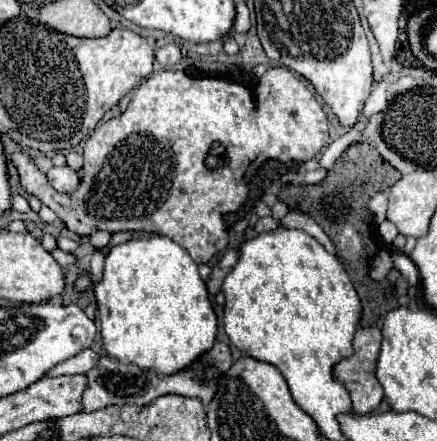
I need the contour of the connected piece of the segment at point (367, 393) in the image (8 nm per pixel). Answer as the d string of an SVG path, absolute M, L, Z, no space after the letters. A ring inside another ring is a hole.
M372 326L372 328L358 328L354 334L354 354L350 358L344 358L340 364L336 364L334 368L334 378L340 380L352 398L352 406L354 412L358 416L370 414L372 410L376 410L384 398L384 390L376 378L376 360L380 354L380 342L382 342L382 332L380 328Z

